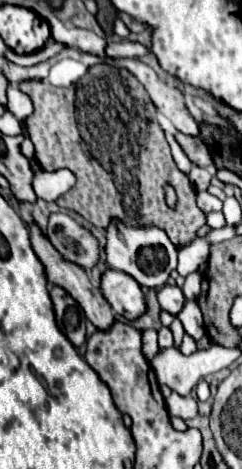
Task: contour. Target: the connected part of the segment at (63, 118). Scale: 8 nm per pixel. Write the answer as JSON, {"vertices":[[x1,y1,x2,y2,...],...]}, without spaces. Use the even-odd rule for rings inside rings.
{"vertices":[[96,64,74,86,58,88,36,80,26,80,20,84,20,90,34,102,34,112,26,118,26,132,36,148,34,158,38,166,46,172,68,168,76,176,76,184,68,190,68,194,62,194,56,200,60,208,74,210,96,228,106,228,112,218,120,218,132,226,158,226,178,248,196,238,198,228,206,224,206,214,196,206,196,190,192,188,188,176,182,174,172,160,170,146,156,122,156,108,152,106,142,84,128,70,114,68,110,64],[166,184,176,190,178,202,174,208,166,204]]}

